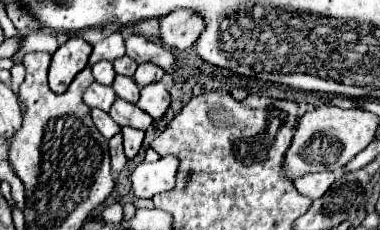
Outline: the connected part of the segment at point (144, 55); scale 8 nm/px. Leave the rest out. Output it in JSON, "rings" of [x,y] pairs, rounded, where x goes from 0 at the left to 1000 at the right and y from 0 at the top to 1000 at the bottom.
{"rings":[[[339,157],[329,174],[329,200],[334,200],[334,243],[350,252],[355,270],[366,270],[366,278],[371,270],[403,270],[403,278],[424,287],[439,313],[450,296],[461,296],[455,235],[413,183],[387,183],[376,157]]]}

